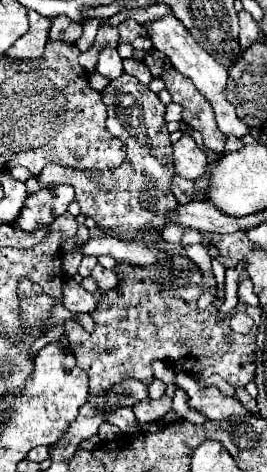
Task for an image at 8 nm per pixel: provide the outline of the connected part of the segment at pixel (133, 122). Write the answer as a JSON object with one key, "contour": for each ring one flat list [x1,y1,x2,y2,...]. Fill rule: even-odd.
{"contour":[[130,75,110,81,102,91,102,101,108,107,106,127,126,145,126,159,110,171,80,171,72,167,50,165,36,175,40,187,52,183,72,185,76,201,84,217,92,217,100,229,112,233,136,233,148,227,162,227,166,215,176,209,176,197,170,191,172,181,172,143,166,129,166,105,156,93]]}

